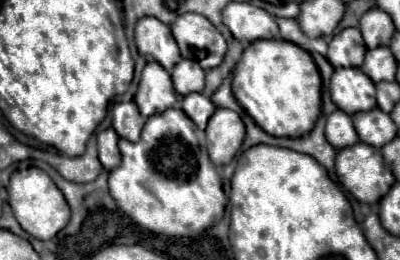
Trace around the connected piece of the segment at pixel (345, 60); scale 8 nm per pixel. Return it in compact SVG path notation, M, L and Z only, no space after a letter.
M349 27L331 39L327 59L333 67L361 67L365 51L367 47L361 39L361 31L357 27Z

